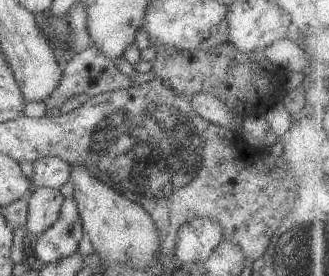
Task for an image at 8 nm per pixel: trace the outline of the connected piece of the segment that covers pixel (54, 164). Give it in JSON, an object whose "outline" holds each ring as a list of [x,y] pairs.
{"outline":[[[43,157],[32,162],[31,185],[57,188],[70,180],[71,165],[59,157]]]}

